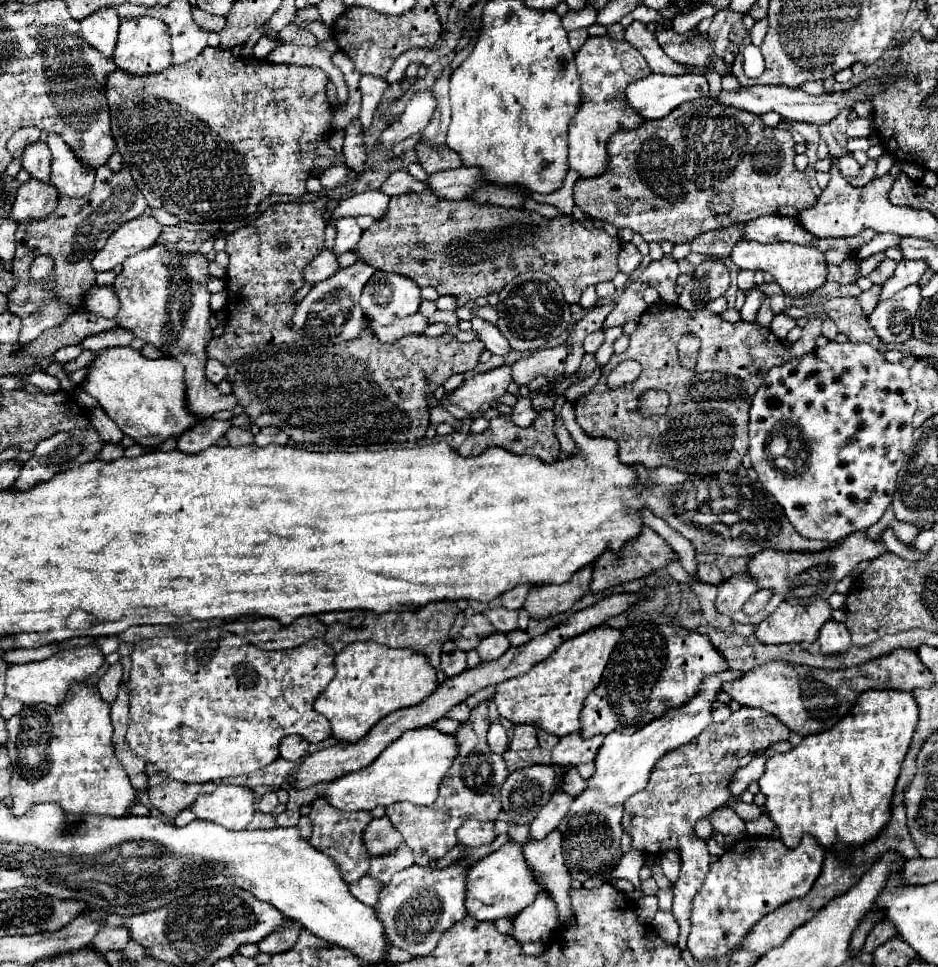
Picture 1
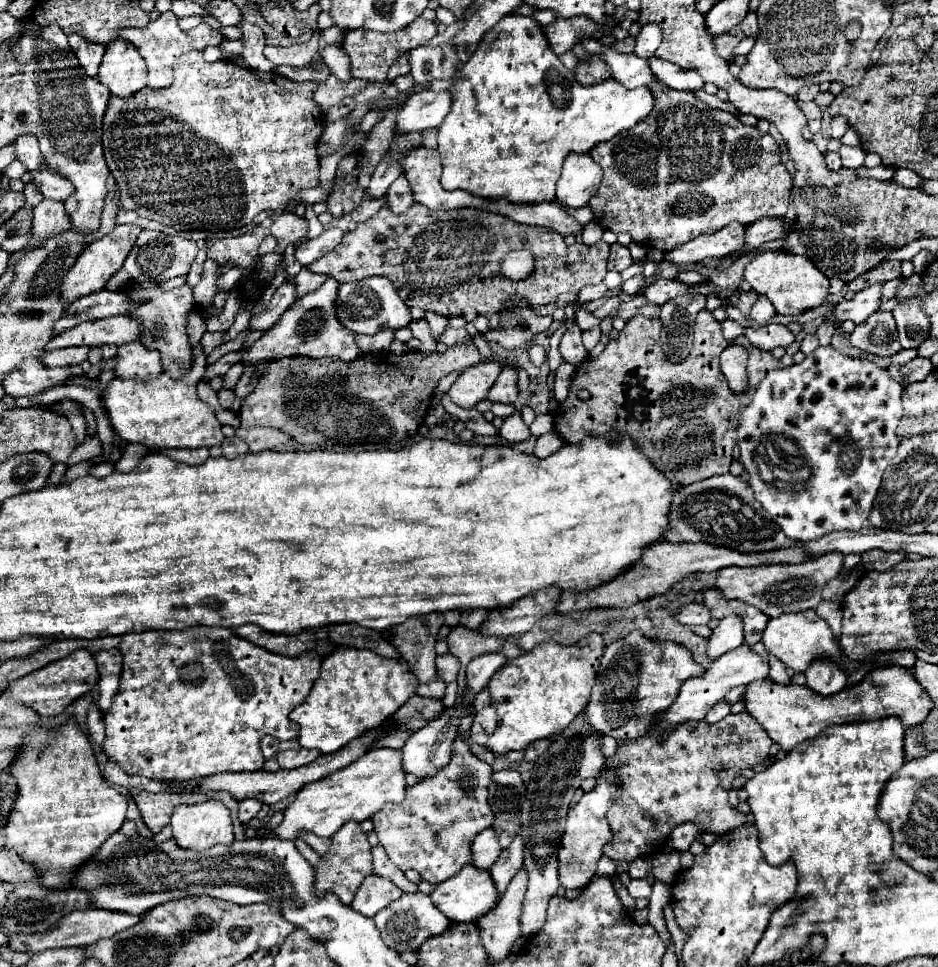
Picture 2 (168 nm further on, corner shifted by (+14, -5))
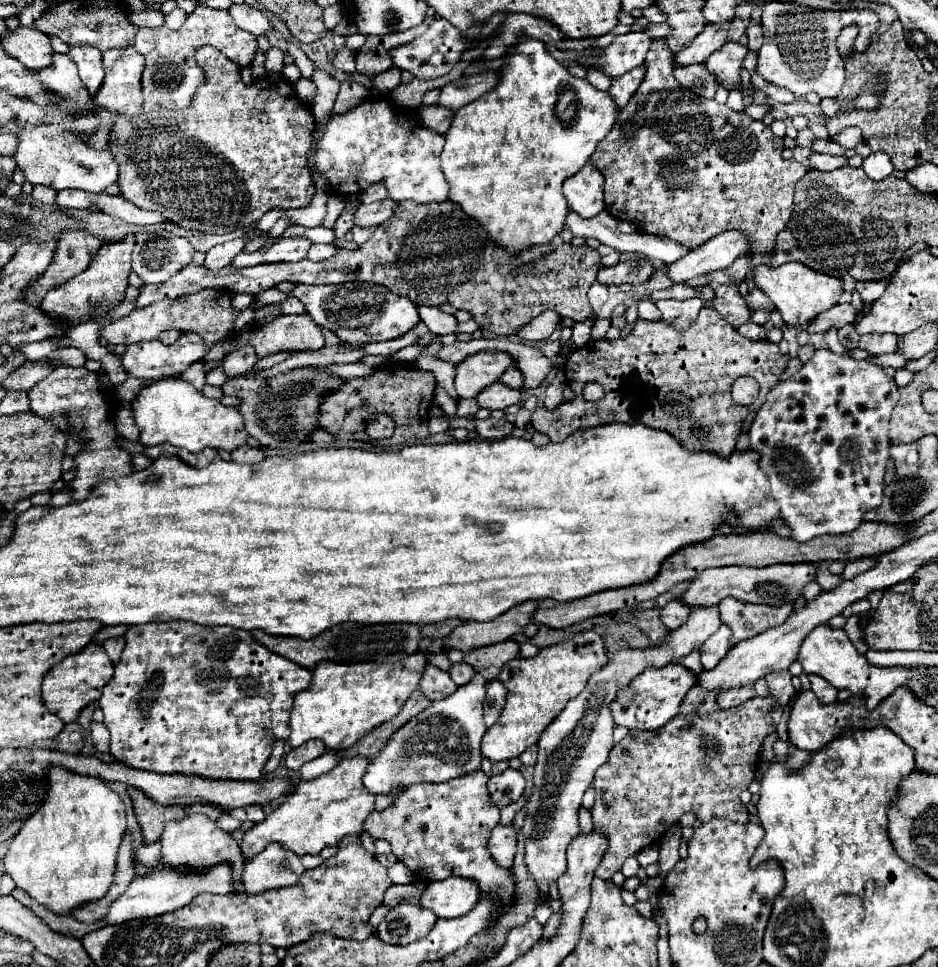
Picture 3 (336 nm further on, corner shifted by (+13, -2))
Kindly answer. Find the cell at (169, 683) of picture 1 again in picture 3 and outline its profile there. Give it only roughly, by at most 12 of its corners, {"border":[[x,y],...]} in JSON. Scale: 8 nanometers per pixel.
{"border":[[131,625],[99,707],[133,769],[259,781],[311,671]]}

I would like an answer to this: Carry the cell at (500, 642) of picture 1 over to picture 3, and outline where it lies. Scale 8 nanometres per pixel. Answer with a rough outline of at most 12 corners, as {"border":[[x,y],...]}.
{"border":[[485,679],[433,701],[369,761],[391,795],[481,769]]}

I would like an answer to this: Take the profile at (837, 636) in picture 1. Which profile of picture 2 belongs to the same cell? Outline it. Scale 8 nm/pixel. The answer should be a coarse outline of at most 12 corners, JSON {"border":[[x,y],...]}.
{"border":[[834,660],[806,668],[806,684],[822,696],[840,692],[848,678]]}

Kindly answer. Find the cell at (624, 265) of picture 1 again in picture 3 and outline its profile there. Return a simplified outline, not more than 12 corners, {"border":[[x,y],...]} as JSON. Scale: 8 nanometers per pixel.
{"border":[[599,245],[601,265],[615,267],[621,253],[613,247]]}

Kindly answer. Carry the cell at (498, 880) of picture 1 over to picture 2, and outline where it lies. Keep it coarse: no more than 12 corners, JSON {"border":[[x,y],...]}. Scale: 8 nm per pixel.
{"border":[[468,864],[430,894],[452,922],[496,908],[490,870]]}

